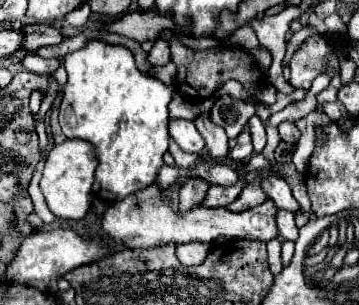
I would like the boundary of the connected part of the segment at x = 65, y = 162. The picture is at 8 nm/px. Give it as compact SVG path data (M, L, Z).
M67 139L61 145L55 145L45 161L43 177L41 177L41 191L45 195L47 207L55 217L61 219L83 219L91 207L93 195L91 187L95 181L97 169L97 155L95 147L81 139Z

